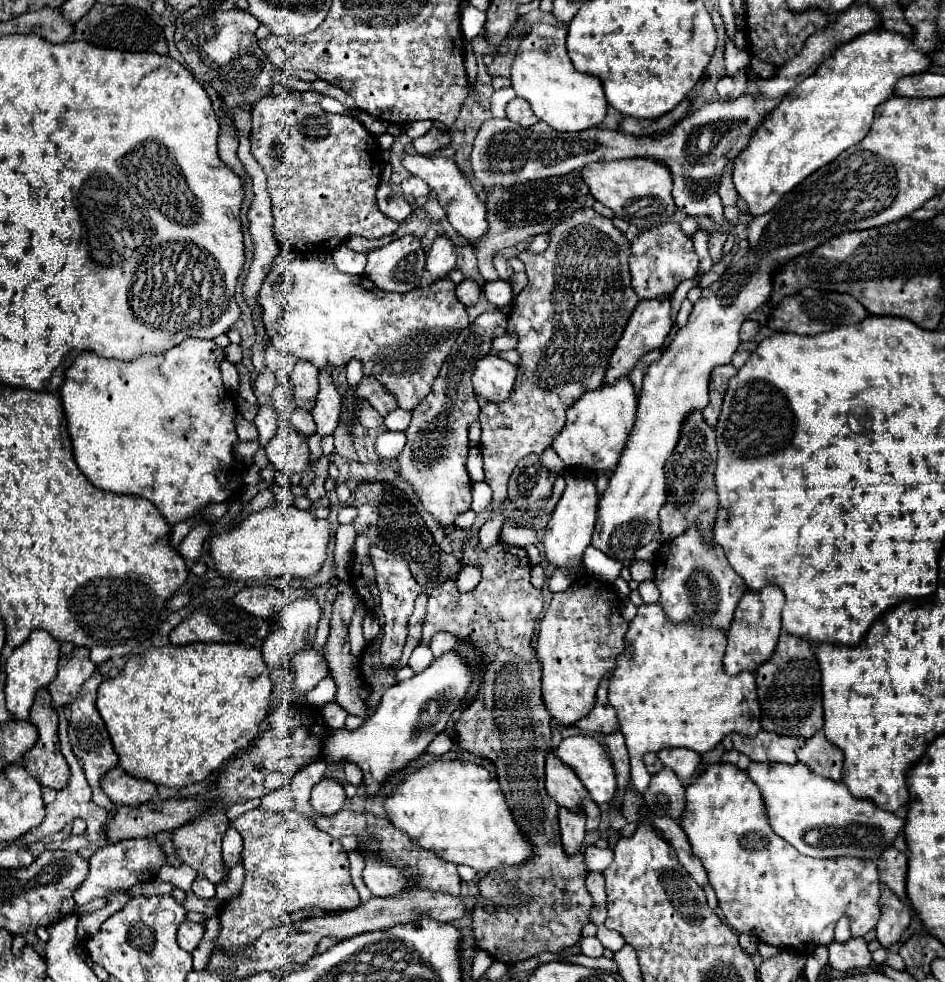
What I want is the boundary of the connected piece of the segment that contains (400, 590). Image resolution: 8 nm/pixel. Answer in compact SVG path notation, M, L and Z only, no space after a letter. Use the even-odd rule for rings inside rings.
M469 537L463 541L461 547L461 567L465 565L475 565L481 569L481 581L479 585L469 591L461 593L455 577L447 579L439 587L421 587L411 571L409 563L393 553L385 551L379 545L371 545L371 561L375 567L375 583L381 593L381 609L385 613L385 625L383 625L383 641L381 641L381 659L385 665L397 665L403 647L405 647L405 637L407 637L407 621L409 615L413 613L413 601L419 593L429 595L429 611L427 611L427 623L423 631L423 643L429 645L431 637L435 633L451 633L455 635L457 641L465 641L477 647L479 651L479 661L483 665L483 685L475 695L475 701L465 707L461 717L455 721L455 739L457 743L461 741L461 749L477 755L491 759L497 767L497 777L503 789L503 795L515 815L515 821L523 835L533 843L533 853L531 857L515 867L503 867L499 871L491 871L485 879L479 883L479 893L485 899L491 899L495 903L495 913L483 911L483 907L473 909L473 931L475 931L475 941L477 947L487 951L493 959L513 965L525 959L531 959L539 953L561 953L573 945L579 943L581 939L581 929L585 923L589 923L589 911L593 907L593 899L585 887L585 877L587 877L587 867L585 859L581 853L567 857L563 853L561 841L559 841L559 821L557 821L557 803L547 795L543 779L541 777L531 777L529 773L545 773L545 755L553 751L551 745L551 715L543 705L541 699L541 663L537 659L537 653L533 649L533 635L535 635L535 621L539 619L543 611L543 595L539 589L535 589L529 581L531 577L531 561L529 555L523 547L509 545L505 541L493 543L489 549L481 547L477 539Z

